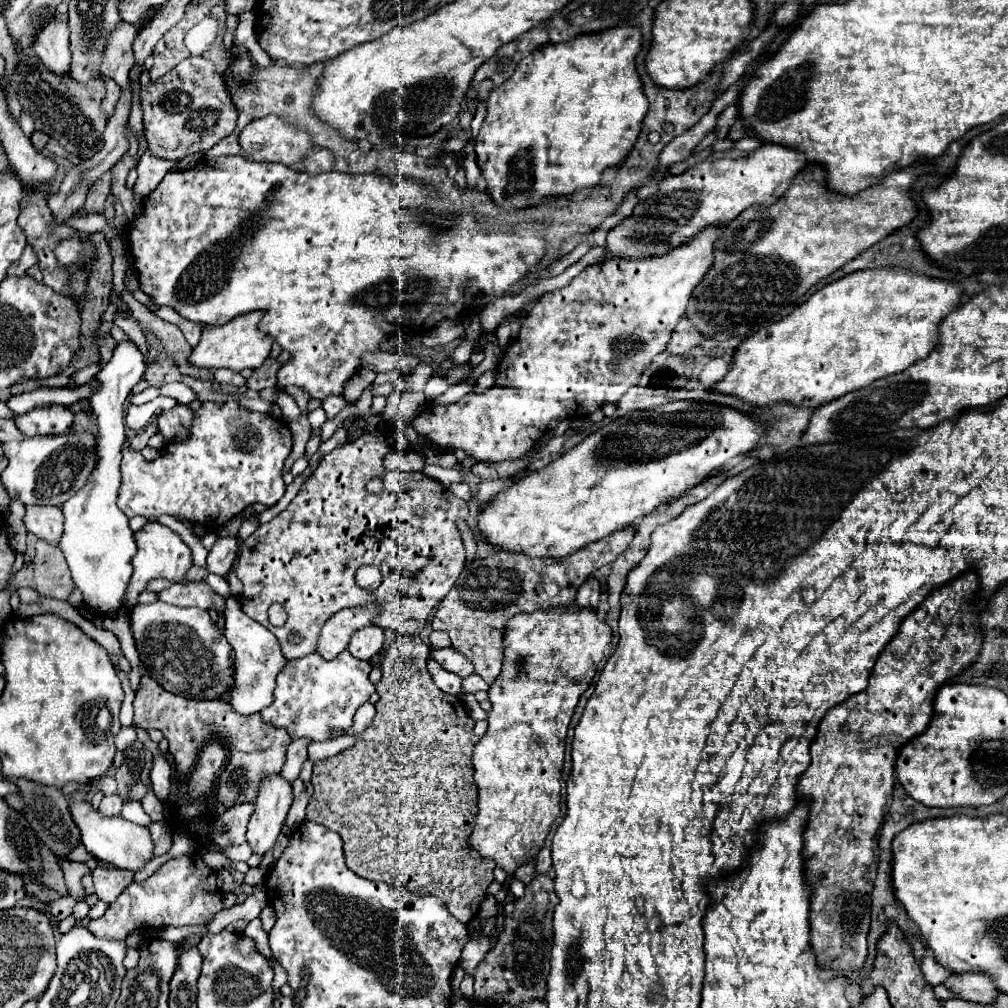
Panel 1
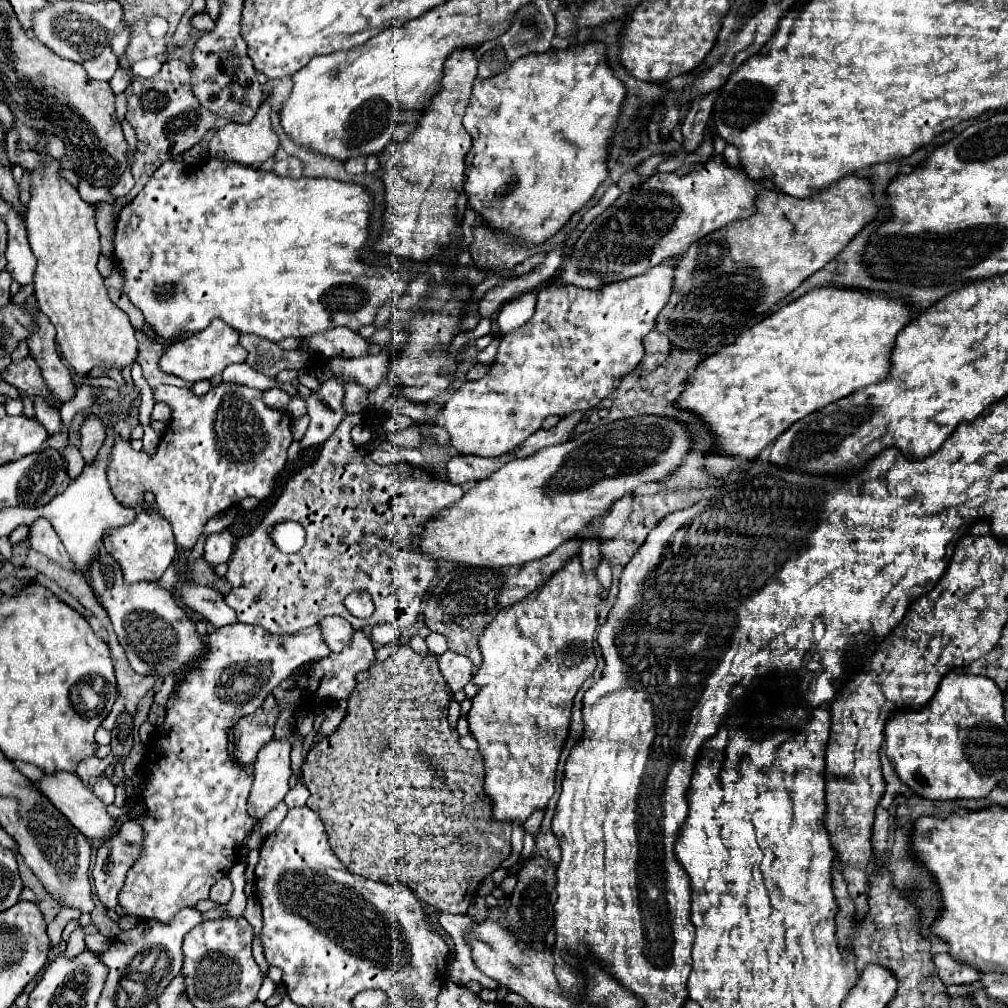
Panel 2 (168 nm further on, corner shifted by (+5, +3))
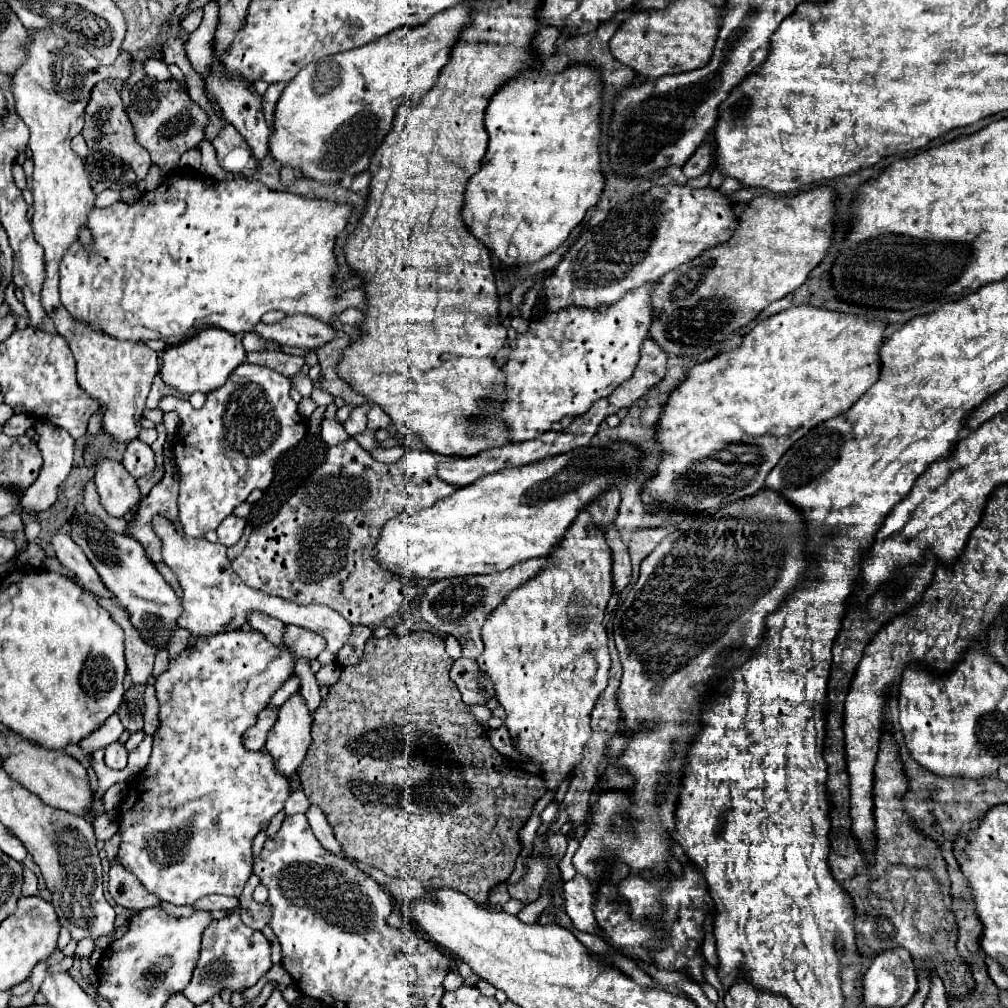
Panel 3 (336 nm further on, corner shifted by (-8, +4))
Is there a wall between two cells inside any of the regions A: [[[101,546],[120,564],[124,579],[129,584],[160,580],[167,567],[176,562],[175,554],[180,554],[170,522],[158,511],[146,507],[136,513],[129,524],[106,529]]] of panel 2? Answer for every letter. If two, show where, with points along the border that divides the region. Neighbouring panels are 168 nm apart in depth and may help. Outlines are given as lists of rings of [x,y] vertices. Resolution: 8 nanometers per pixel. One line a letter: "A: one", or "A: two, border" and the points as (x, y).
A: one

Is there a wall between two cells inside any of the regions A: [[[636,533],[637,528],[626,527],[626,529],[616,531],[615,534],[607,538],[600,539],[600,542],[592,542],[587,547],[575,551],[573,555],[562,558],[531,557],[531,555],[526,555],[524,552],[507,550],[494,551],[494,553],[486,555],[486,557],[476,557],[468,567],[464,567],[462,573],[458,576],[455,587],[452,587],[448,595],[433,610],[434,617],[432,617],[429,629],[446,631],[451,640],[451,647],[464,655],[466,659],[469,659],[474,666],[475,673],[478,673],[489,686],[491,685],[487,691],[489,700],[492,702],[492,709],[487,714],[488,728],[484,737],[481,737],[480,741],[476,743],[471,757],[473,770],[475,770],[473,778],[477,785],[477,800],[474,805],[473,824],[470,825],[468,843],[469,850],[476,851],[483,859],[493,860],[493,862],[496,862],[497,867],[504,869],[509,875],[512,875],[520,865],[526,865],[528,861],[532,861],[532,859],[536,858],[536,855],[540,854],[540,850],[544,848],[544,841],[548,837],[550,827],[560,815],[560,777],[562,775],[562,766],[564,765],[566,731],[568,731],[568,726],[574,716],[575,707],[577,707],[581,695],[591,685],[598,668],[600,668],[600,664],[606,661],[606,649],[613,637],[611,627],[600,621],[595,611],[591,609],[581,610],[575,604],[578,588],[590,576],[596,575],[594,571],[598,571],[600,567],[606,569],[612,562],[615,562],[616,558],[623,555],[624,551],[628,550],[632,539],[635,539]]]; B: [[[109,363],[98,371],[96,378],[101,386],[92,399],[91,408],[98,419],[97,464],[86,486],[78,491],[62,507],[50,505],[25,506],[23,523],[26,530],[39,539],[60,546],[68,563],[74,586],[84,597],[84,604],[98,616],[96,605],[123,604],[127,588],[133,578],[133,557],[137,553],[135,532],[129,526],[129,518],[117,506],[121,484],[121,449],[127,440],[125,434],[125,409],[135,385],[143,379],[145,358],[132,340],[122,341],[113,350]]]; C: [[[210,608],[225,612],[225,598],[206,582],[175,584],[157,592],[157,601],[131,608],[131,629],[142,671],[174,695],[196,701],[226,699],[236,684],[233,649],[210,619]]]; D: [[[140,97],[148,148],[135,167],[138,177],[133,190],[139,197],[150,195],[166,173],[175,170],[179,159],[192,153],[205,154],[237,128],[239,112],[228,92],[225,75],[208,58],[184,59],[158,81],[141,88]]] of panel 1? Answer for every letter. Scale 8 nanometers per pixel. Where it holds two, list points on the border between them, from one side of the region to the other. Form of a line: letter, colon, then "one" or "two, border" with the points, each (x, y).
A: two, border (574, 604), (568, 608), (515, 614), (506, 624), (501, 668), (491, 684)
B: two, border (61, 508), (63, 522), (62, 534), (58, 539), (59, 545)
C: two, border (157, 601), (160, 600), (178, 606), (198, 606), (208, 610)
D: two, border (147, 149), (159, 158), (176, 161)

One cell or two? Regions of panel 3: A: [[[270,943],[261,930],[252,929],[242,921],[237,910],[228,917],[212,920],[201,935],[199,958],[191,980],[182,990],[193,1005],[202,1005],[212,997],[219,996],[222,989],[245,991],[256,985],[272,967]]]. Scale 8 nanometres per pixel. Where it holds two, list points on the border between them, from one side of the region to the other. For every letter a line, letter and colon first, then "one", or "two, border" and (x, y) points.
A: one

